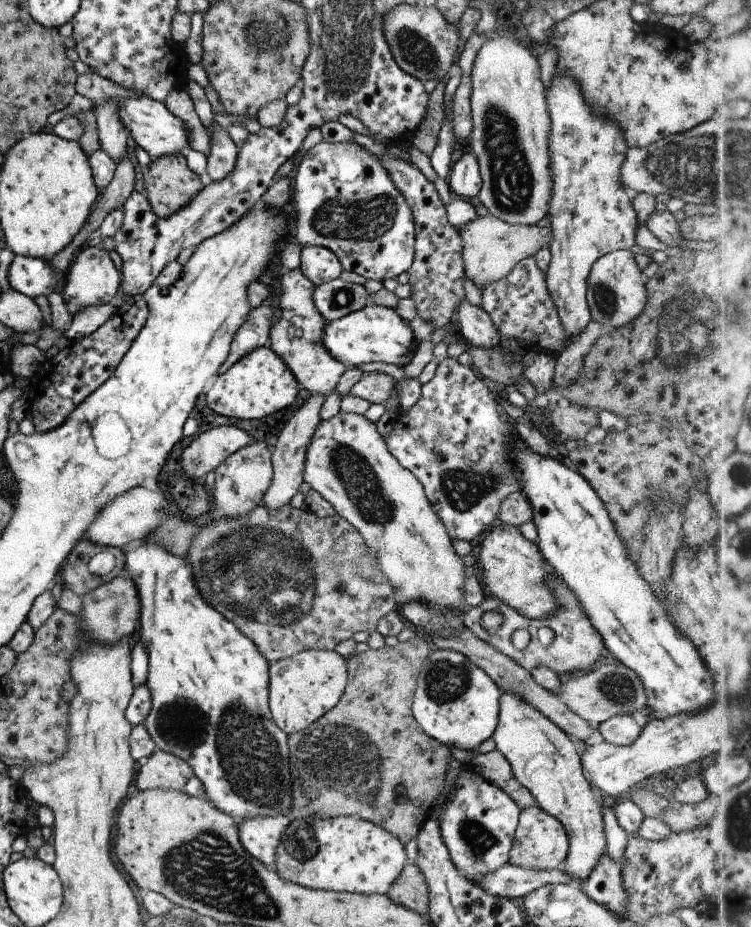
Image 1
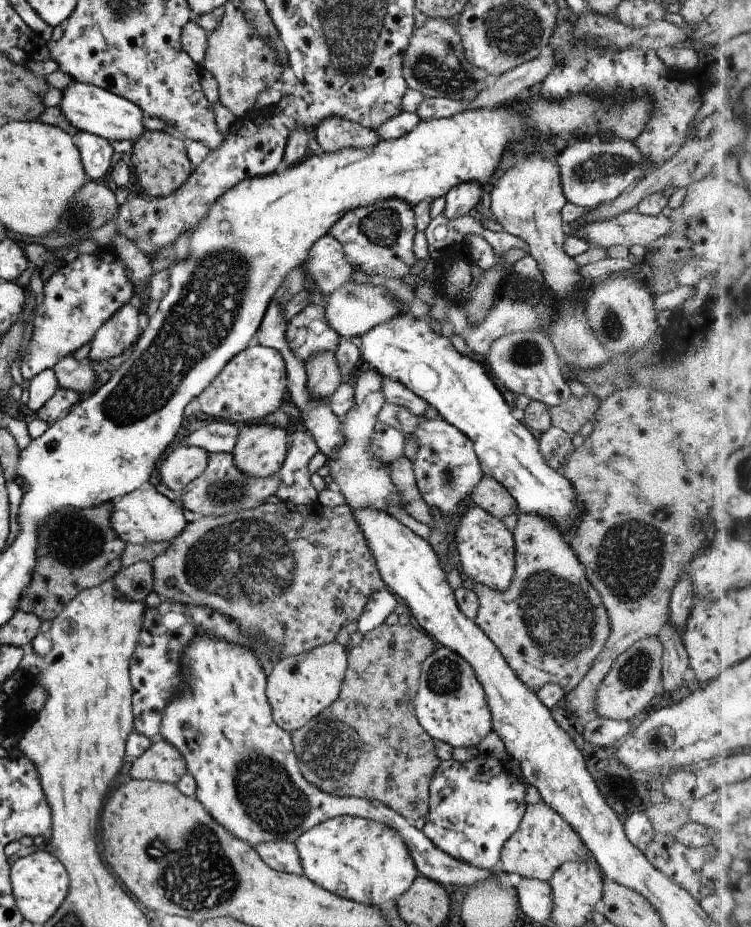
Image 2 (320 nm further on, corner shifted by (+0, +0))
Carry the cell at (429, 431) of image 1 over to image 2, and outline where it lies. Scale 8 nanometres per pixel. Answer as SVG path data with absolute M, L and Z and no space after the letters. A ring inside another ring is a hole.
M437 417L419 421L417 428L412 432L419 440L418 450L411 459L412 471L421 498L430 508L437 508L445 523L447 516L458 509L459 502L469 496L473 487L484 475L479 468L472 442L452 424Z

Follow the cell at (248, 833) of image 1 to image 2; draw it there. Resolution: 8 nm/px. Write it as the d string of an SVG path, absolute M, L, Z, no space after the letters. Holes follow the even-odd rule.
M275 839L255 845L255 852L273 870L294 875L302 874L302 866L295 843L285 839Z

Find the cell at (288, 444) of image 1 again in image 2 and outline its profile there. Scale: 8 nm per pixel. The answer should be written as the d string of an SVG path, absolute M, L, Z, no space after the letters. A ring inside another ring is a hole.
M335 350L312 354L304 364L306 370L306 387L310 397L327 399L341 383Z

